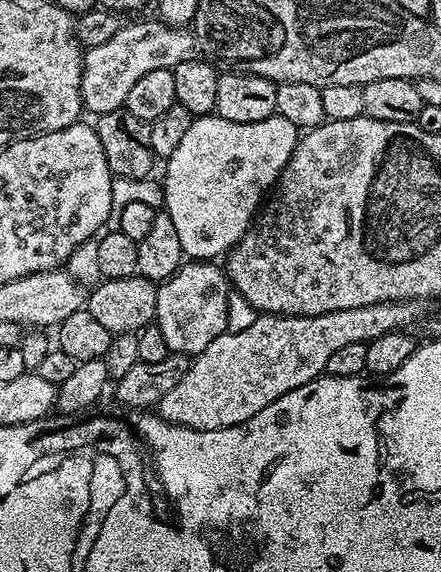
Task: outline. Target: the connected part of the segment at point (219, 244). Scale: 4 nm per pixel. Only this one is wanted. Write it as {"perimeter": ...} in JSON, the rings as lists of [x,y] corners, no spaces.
{"perimeter":[[[217,114],[192,119],[189,131],[177,150],[166,157],[167,173],[161,176],[164,190],[162,207],[169,218],[173,218],[184,257],[195,262],[211,262],[226,257],[249,231],[265,197],[274,189],[284,166],[298,146],[300,135],[301,129],[289,122],[289,118],[281,118],[278,114],[261,122],[229,122]]]}

